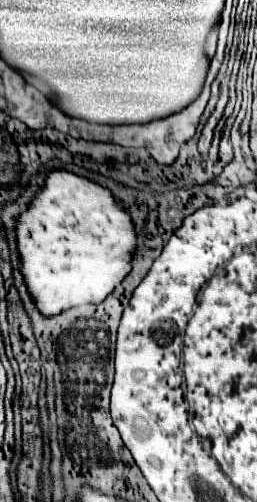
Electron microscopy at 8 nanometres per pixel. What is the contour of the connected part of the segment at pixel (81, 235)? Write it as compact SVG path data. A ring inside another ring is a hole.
M50 171L48 173L44 189L36 195L36 199L30 205L30 209L18 217L16 237L18 237L18 247L20 247L20 259L22 259L22 275L26 277L26 285L30 289L30 295L34 297L34 301L36 301L36 305L38 305L42 315L56 315L56 313L62 313L64 309L68 309L72 305L104 301L104 297L108 293L112 293L112 289L130 273L130 255L132 255L132 249L136 247L136 233L134 233L132 219L130 219L128 213L124 213L120 201L114 199L108 189L102 189L100 185L96 185L96 183L84 179L84 177L78 177L74 173L68 173L68 171Z

